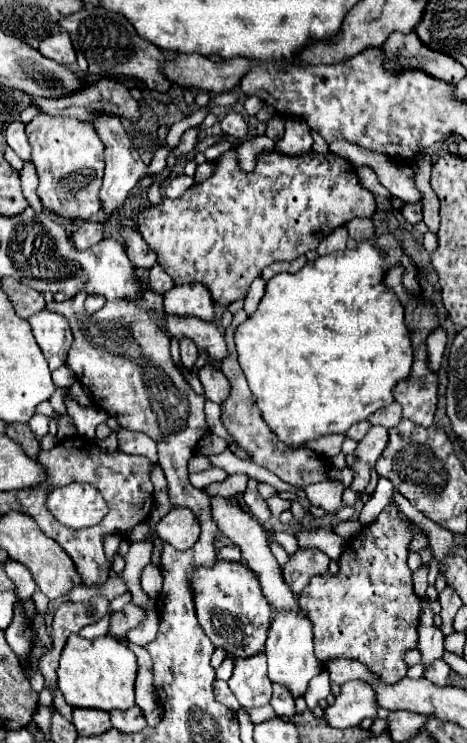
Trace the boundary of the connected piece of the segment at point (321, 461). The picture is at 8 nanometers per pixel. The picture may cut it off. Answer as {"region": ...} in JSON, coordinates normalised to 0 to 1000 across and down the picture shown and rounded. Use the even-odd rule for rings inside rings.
{"region":[[[505,506],[505,511],[493,511],[493,514],[497,514],[497,525],[493,525],[488,538],[475,546],[475,571],[488,579],[488,584],[501,590],[505,600],[514,606],[522,606],[544,624],[578,633],[600,646],[608,646],[625,654],[638,654],[638,657],[655,657],[655,654],[681,651],[681,649],[724,649],[702,641],[707,630],[698,624],[707,624],[707,622],[694,614],[668,608],[664,603],[625,606],[621,600],[612,600],[608,595],[600,595],[591,590],[591,584],[574,576],[574,571],[565,571],[552,549],[540,546],[540,528],[535,528],[522,506]]]}

